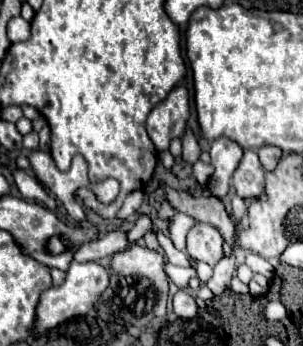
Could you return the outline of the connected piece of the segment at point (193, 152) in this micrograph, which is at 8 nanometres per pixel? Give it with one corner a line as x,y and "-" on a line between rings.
187,129
185,135
181,137
181,141
183,141
183,159
187,163
195,163
199,159
199,153
201,153
199,143
197,143
197,137
193,135
191,129

